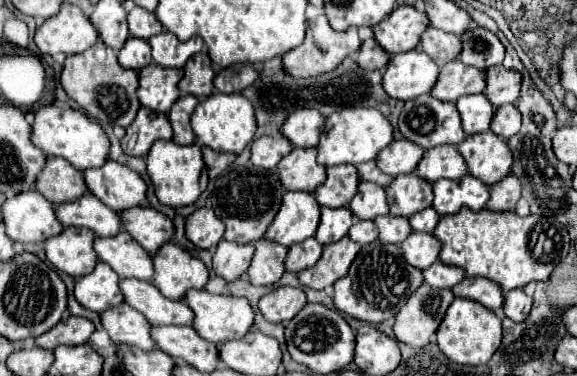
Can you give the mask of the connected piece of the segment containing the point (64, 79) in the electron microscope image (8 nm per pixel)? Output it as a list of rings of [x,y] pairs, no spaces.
[[[110,47],[106,49],[108,57],[104,63],[98,63],[92,53],[94,51],[88,49],[80,55],[70,55],[64,63],[60,83],[64,91],[68,93],[68,97],[74,99],[98,123],[128,127],[134,121],[136,111],[140,109],[140,99],[136,95],[138,93],[138,71],[124,69],[118,63],[116,53]]]

